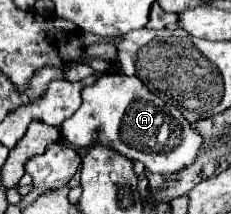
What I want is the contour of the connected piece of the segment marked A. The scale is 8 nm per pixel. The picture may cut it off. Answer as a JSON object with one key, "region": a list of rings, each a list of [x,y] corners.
{"region":[[[108,72],[82,90],[82,106],[74,116],[64,120],[62,136],[80,148],[100,138],[102,144],[110,144],[124,156],[144,162],[146,170],[156,174],[174,174],[194,164],[204,142],[200,132],[176,106],[152,94],[136,76],[118,72]]]}

